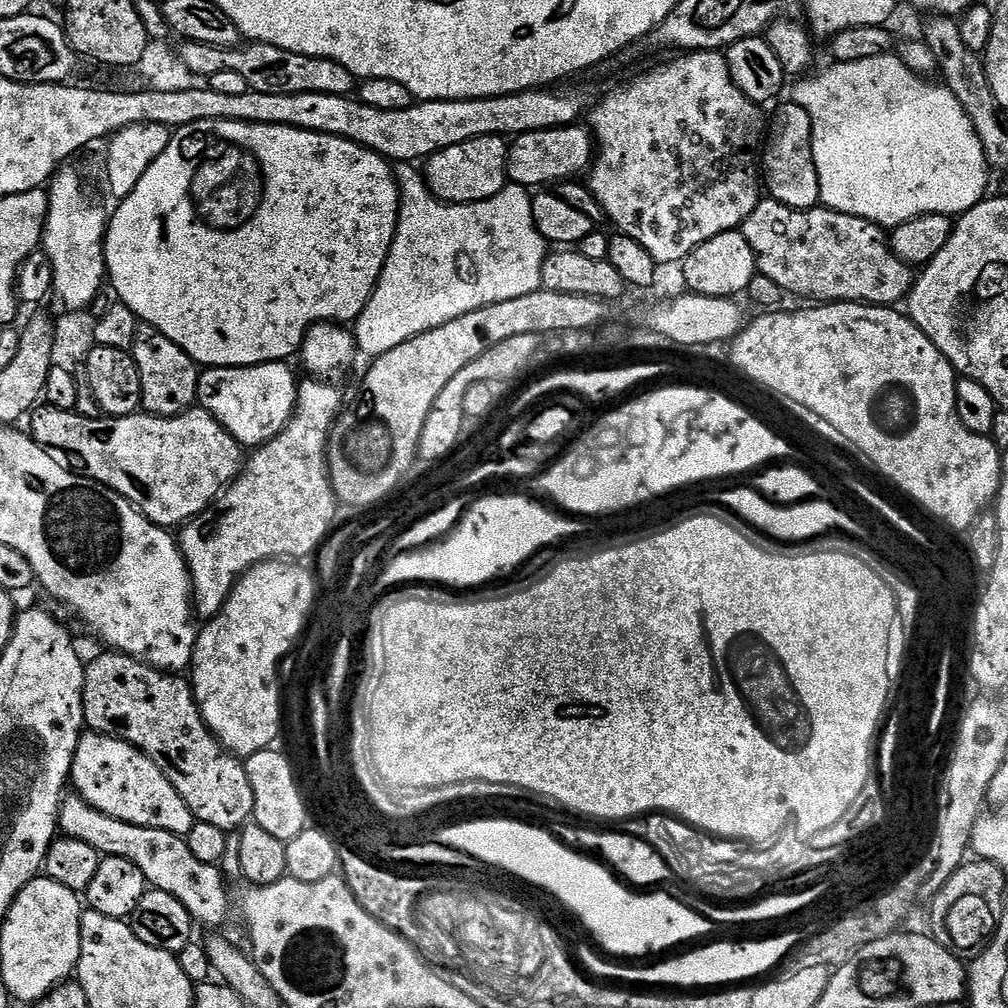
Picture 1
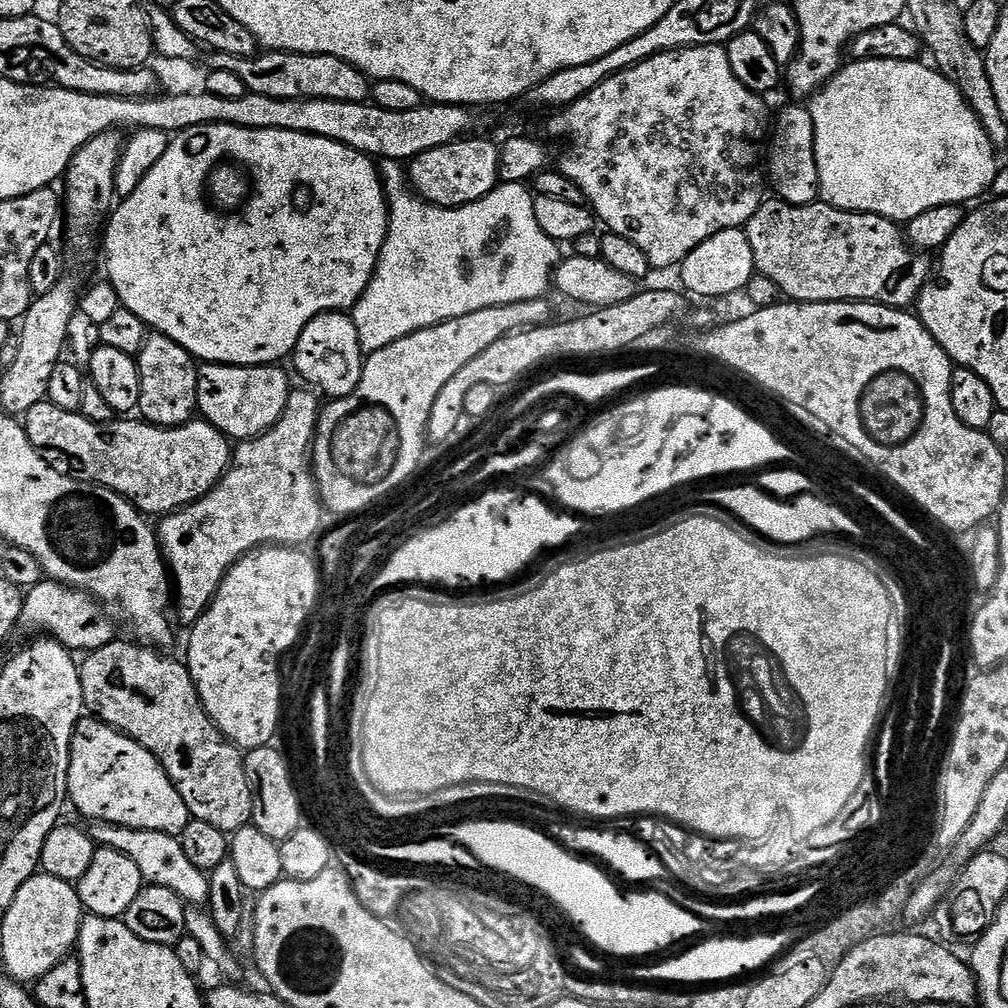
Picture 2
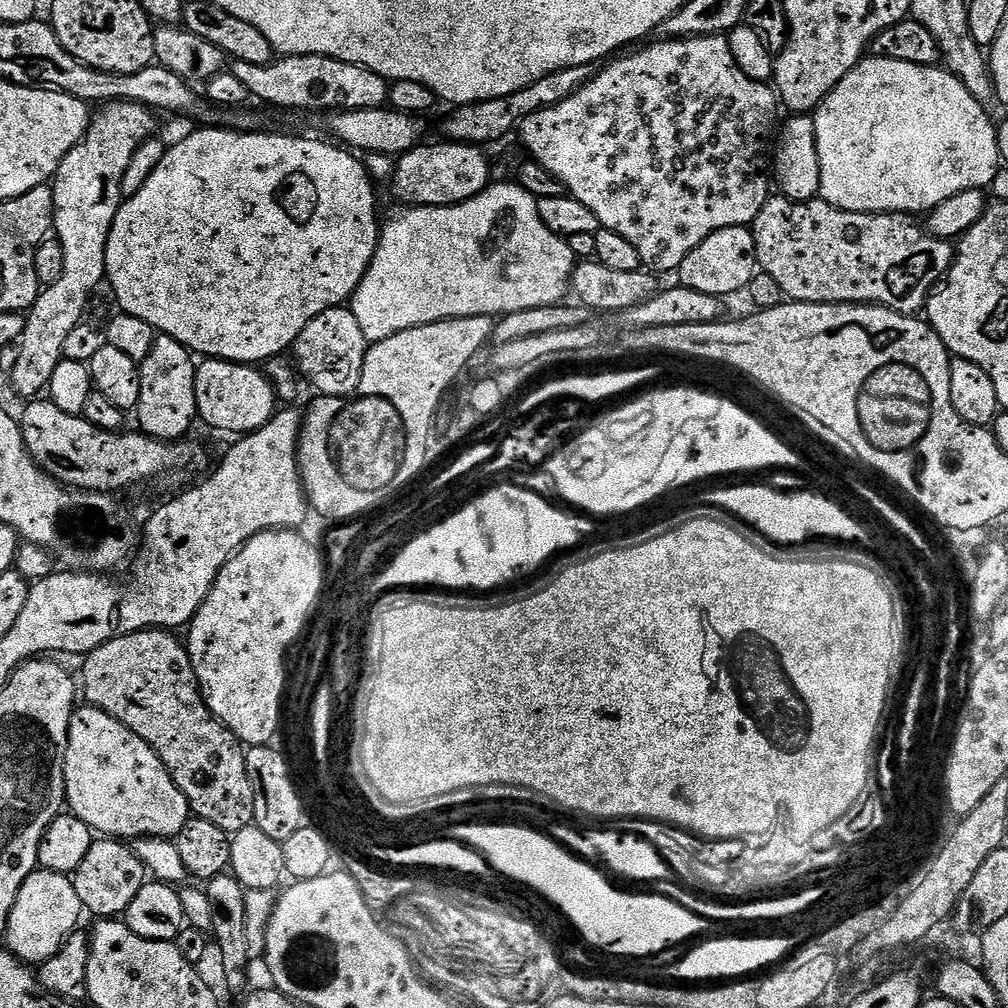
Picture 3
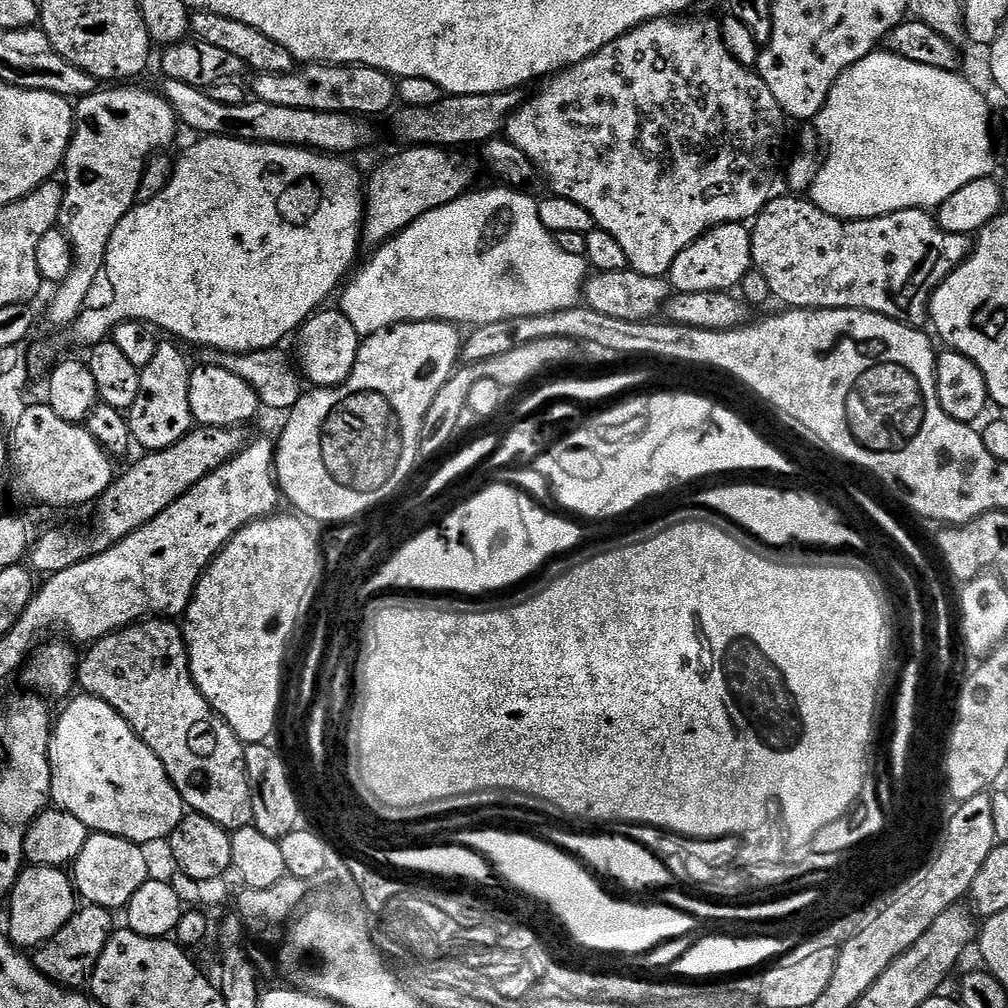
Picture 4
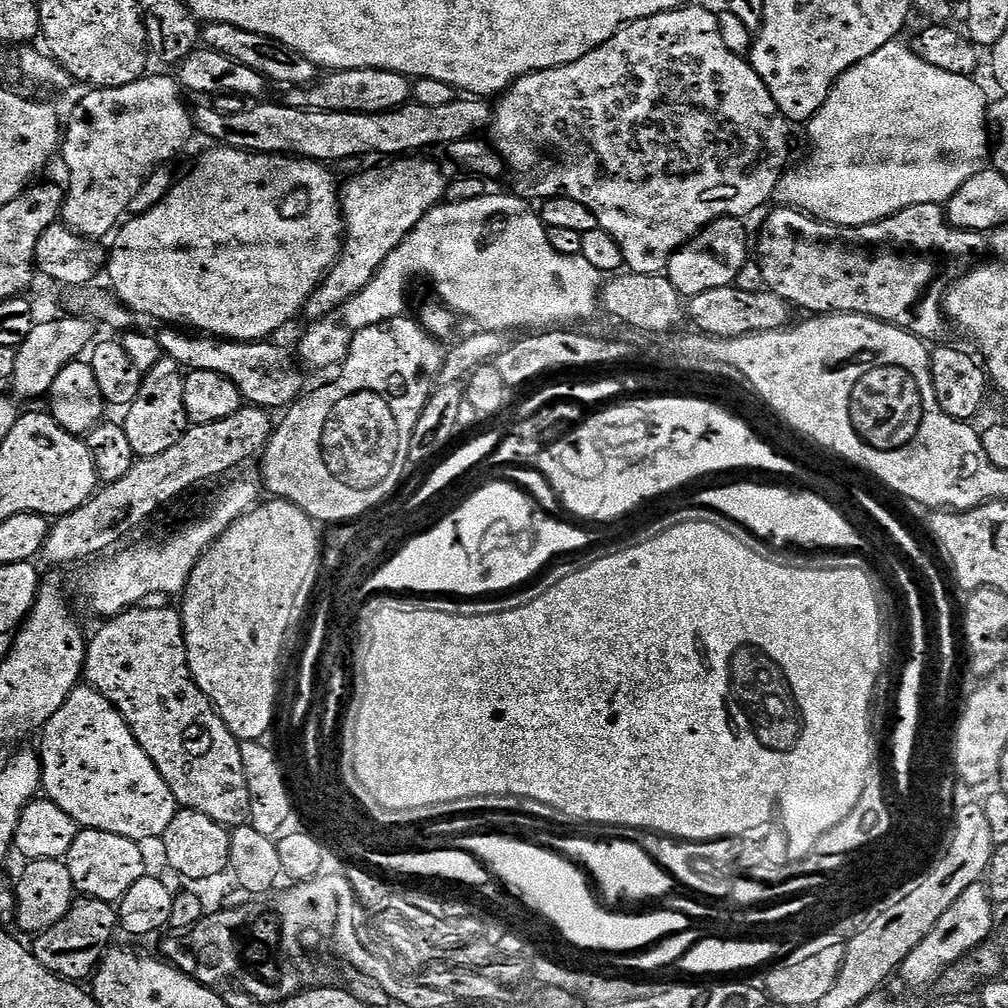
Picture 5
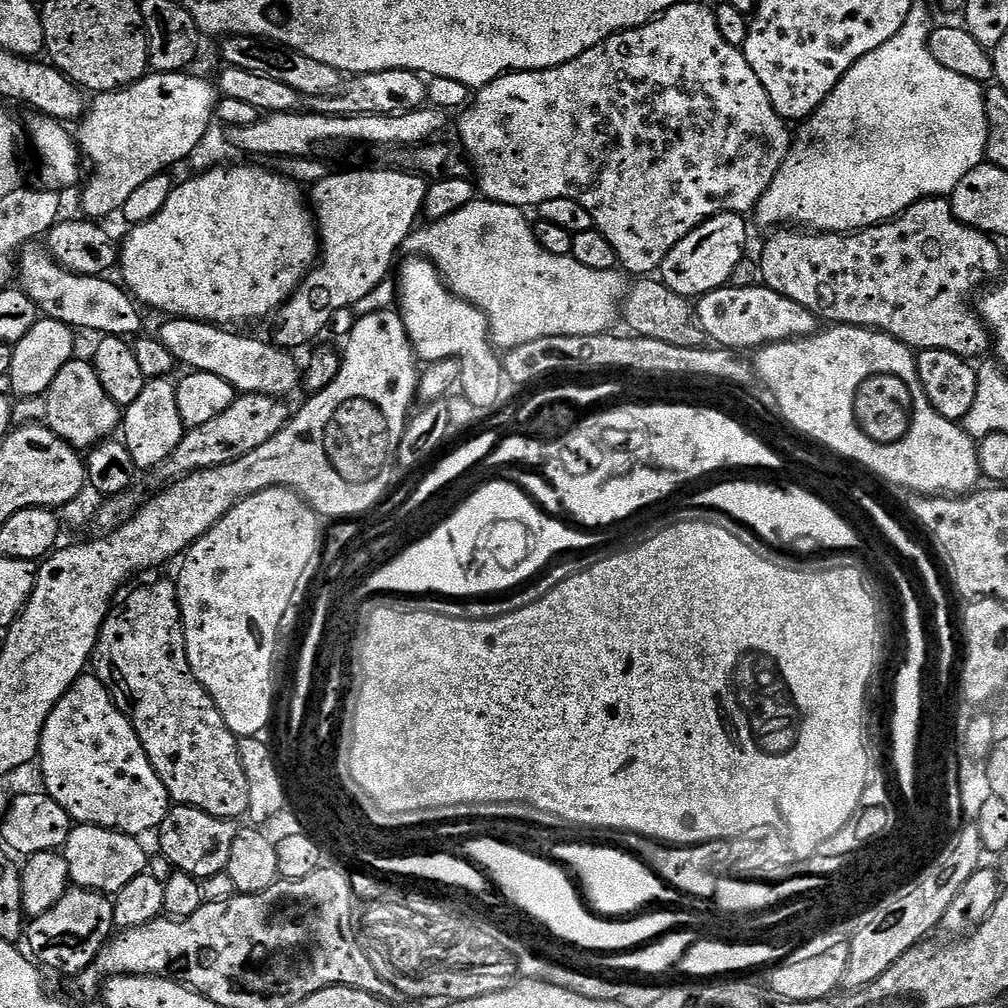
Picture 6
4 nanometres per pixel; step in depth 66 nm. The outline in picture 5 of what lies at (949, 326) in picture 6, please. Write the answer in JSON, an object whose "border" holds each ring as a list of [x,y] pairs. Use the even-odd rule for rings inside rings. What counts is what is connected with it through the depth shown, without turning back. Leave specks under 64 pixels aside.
{"border":[[[939,204],[910,206],[885,220],[864,224],[861,228],[828,224],[796,208],[776,206],[773,209],[760,228],[760,241],[754,244],[755,251],[756,248],[760,251],[758,259],[767,291],[781,296],[793,309],[805,308],[808,314],[845,312],[873,316],[875,320],[905,328],[925,342],[943,341],[940,339],[946,325],[944,293],[950,287],[947,276],[955,277],[975,268],[986,252],[985,237],[966,228],[952,227],[945,209]]]}

